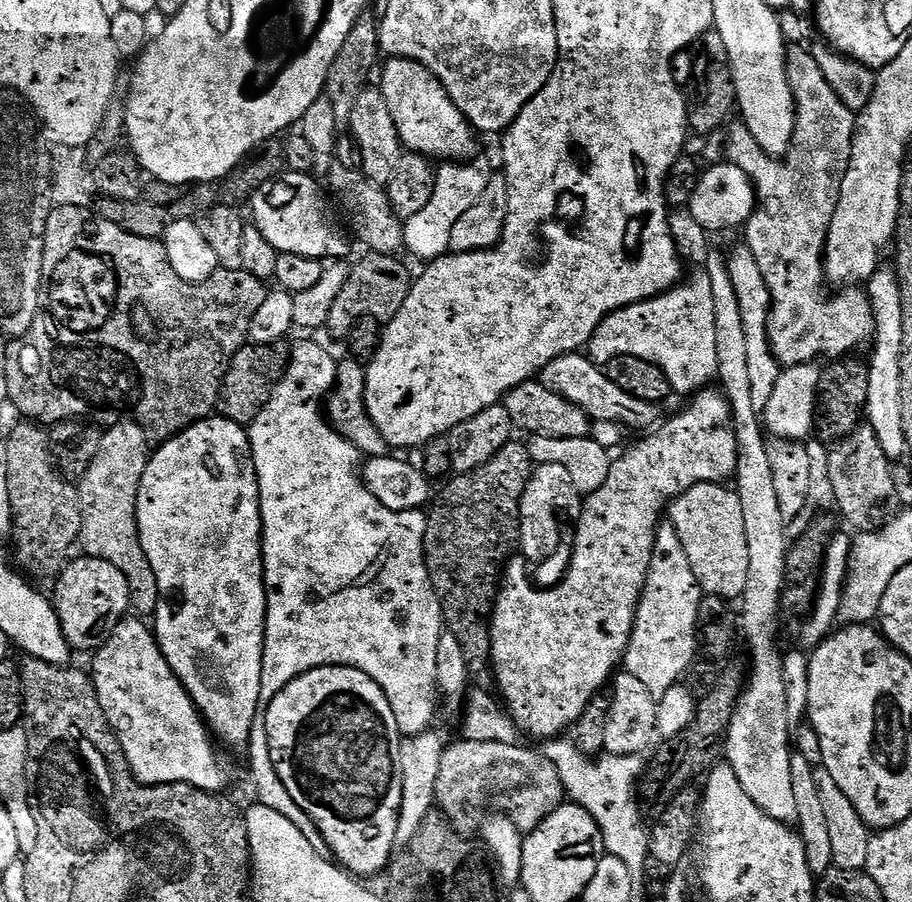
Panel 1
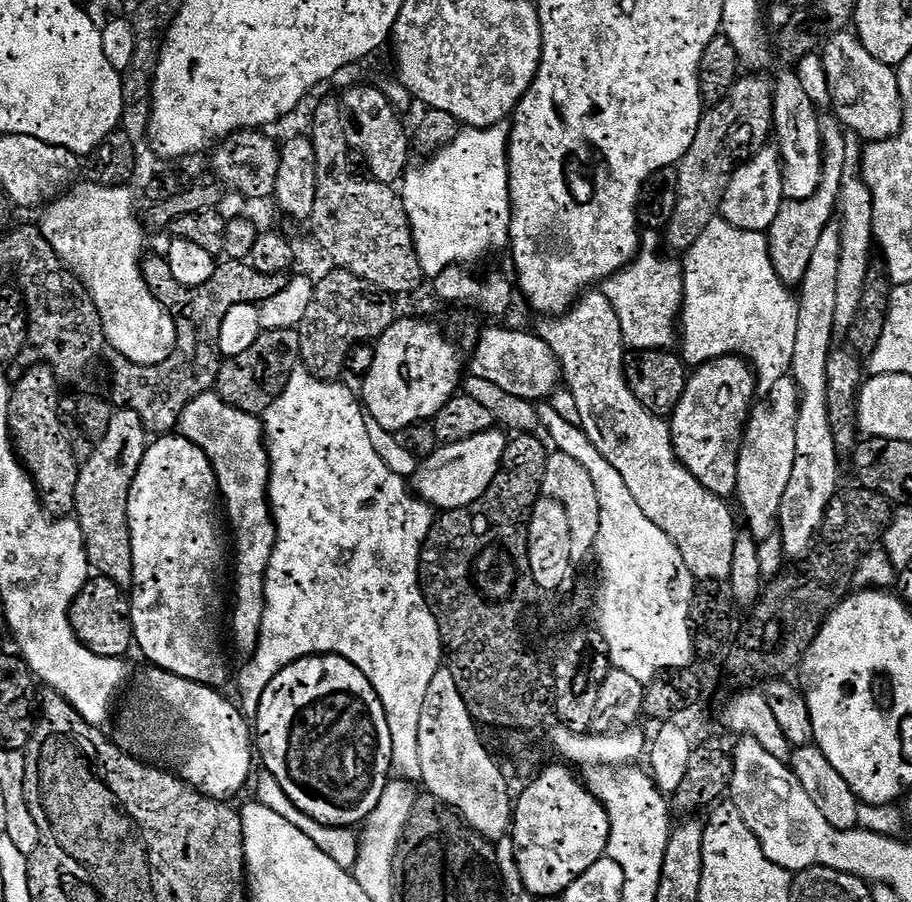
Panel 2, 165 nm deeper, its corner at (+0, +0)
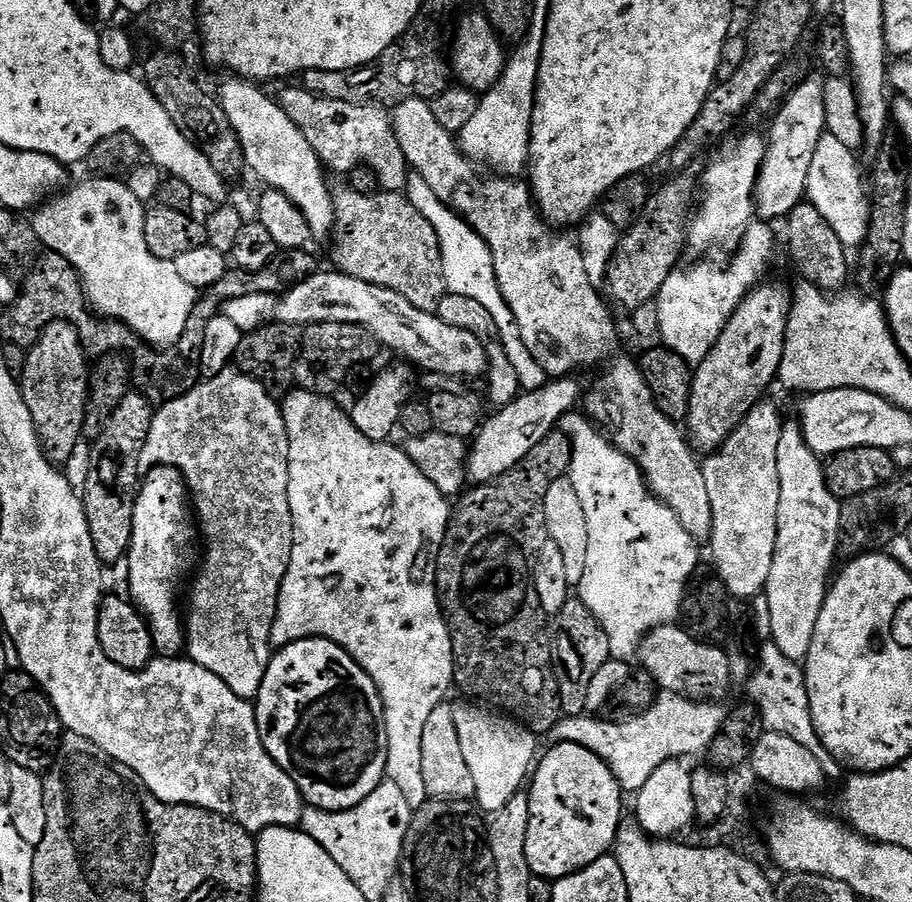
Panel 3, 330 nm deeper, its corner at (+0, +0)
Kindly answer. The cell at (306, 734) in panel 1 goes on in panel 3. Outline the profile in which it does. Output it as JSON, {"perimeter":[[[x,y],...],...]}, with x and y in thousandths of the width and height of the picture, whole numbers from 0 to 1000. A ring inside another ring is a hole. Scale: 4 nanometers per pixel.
{"perimeter":[[[343,707],[340,710],[323,710],[320,714],[316,714],[314,717],[306,720],[299,726],[297,734],[294,735],[292,752],[287,752],[287,761],[281,771],[279,784],[281,786],[283,809],[289,820],[292,831],[296,836],[296,840],[300,840],[300,845],[305,845],[305,849],[309,849],[309,854],[314,858],[318,858],[318,863],[327,871],[334,892],[351,896],[360,900],[377,900],[393,894],[411,874],[418,873],[425,854],[427,843],[424,836],[423,805],[421,804],[421,779],[410,761],[410,756],[401,747],[401,743],[397,743],[397,738],[393,738],[389,729],[375,716],[371,716],[361,710]]]}

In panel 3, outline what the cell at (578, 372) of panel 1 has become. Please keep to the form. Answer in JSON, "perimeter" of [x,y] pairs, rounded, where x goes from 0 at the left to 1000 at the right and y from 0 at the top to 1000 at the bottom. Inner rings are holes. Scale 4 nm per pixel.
{"perimeter":[[[372,299],[363,300],[348,300],[336,313],[308,327],[304,334],[302,354],[306,358],[330,364],[357,357],[397,360],[416,382],[439,392],[440,398],[457,409],[461,407],[466,414],[509,417],[514,421],[534,414],[533,388],[527,377],[515,367],[485,357],[477,347],[458,344],[435,323],[410,317]]]}

